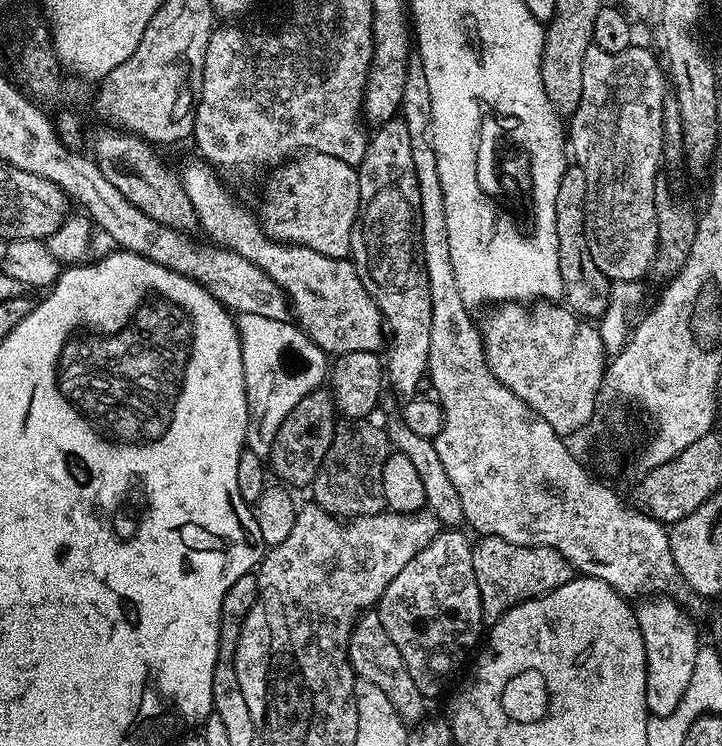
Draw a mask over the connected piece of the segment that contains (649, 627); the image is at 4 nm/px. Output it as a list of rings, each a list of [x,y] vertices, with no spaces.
[[[657,594],[636,608],[642,642],[646,646],[646,706],[652,716],[674,714],[674,710],[678,710],[678,702],[682,702],[682,694],[686,694],[686,686],[690,686],[690,674],[694,674],[694,658],[702,645],[691,618],[671,598],[668,594]]]

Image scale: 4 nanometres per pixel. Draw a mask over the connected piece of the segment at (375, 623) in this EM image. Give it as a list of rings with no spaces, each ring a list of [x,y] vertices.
[[[369,610],[352,628],[350,642],[348,643],[348,660],[352,663],[352,668],[356,671],[357,677],[382,690],[390,702],[394,702],[394,710],[406,722],[420,722],[425,719],[424,704],[426,698],[414,686],[414,678],[410,678],[410,670],[406,670],[406,662],[402,662],[402,654],[394,642],[390,642],[390,634],[386,634],[386,626],[382,626],[382,618],[379,611]]]

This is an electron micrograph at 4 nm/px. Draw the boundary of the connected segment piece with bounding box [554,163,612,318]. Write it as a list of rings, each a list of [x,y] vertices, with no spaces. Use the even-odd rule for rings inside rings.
[[[573,163],[565,168],[562,174],[562,182],[558,182],[558,198],[554,198],[554,230],[558,230],[558,270],[562,270],[562,286],[564,287],[562,300],[578,316],[599,318],[608,309],[608,301],[612,296],[612,284],[608,276],[602,274],[602,270],[598,270],[598,265],[594,263],[594,258],[590,258],[585,210],[586,173],[583,172],[582,166]]]

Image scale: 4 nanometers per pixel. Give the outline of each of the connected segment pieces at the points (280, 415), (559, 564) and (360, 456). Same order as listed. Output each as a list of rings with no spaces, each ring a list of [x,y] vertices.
[[[239,314],[235,317],[240,331],[242,366],[248,399],[247,451],[265,458],[272,455],[272,443],[282,430],[282,422],[306,398],[325,383],[330,372],[329,353],[308,337],[303,328],[288,320],[262,318],[262,314]]]
[[[481,535],[472,545],[474,578],[478,578],[478,594],[485,621],[494,622],[515,604],[544,596],[550,590],[574,579],[574,569],[558,550],[546,546],[518,546],[501,537]]]
[[[365,418],[341,423],[334,434],[334,442],[330,442],[330,450],[326,450],[326,458],[322,458],[322,466],[318,466],[318,474],[312,479],[311,499],[331,516],[373,516],[385,511],[382,466],[386,466],[390,445],[387,431],[372,422]]]

